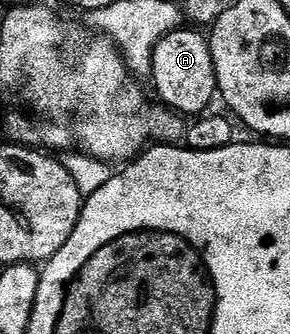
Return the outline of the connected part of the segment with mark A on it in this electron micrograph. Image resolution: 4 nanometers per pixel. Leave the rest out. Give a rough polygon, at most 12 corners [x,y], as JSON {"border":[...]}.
{"border":[[177,30],[152,51],[161,101],[196,118],[218,96],[211,46]]}

